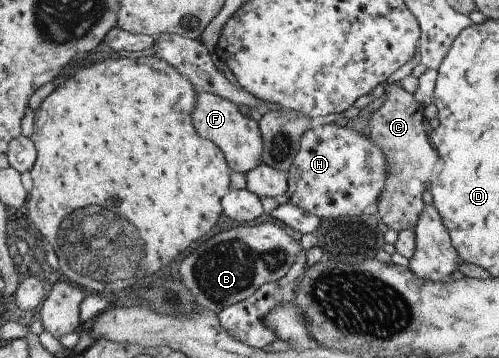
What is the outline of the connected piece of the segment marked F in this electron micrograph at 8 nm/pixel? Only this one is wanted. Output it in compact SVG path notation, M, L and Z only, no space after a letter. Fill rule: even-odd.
M198 91L192 109L192 127L201 138L211 141L222 151L230 172L245 174L261 164L262 139L257 123L252 118L242 115L238 107L228 99Z

